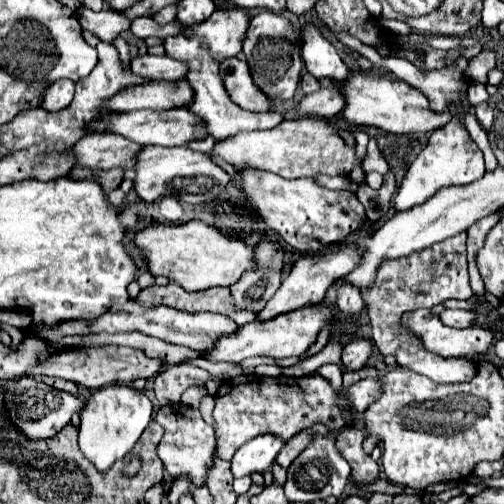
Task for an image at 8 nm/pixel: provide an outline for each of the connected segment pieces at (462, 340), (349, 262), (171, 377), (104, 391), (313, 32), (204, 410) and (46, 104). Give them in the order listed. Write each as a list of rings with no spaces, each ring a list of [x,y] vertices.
[[[430,310],[406,312],[402,316],[402,326],[424,342],[428,352],[438,356],[476,356],[490,348],[492,334],[488,328],[450,328],[440,322],[438,316],[432,316]]]
[[[346,240],[346,244],[340,246],[340,250],[324,254],[324,256],[302,256],[290,270],[290,274],[282,280],[280,290],[266,302],[266,306],[256,312],[256,320],[258,322],[268,322],[280,314],[304,308],[308,304],[316,304],[324,298],[324,290],[328,290],[328,286],[332,286],[332,282],[336,278],[342,278],[348,270],[352,270],[352,266],[356,266],[356,258],[360,258],[360,252],[356,250],[356,246],[352,246],[354,240]]]
[[[190,364],[168,366],[154,380],[156,398],[158,398],[160,406],[176,404],[176,402],[180,402],[180,396],[184,390],[188,390],[192,386],[206,386],[210,376],[212,376],[210,372],[190,366]]]
[[[108,386],[94,392],[84,410],[82,426],[78,434],[78,446],[82,454],[96,466],[96,470],[106,472],[116,460],[122,460],[138,442],[140,434],[152,420],[152,402],[134,388],[128,386]]]
[[[308,22],[306,26],[300,28],[300,38],[302,38],[302,58],[306,64],[306,70],[316,76],[318,80],[326,82],[340,82],[348,78],[350,70],[342,62],[338,50],[334,44],[320,32],[318,24]]]
[[[206,396],[201,400],[199,411],[203,419],[211,426],[214,426],[214,419],[213,419],[213,409],[215,405],[215,399],[213,396]]]
[[[58,80],[52,86],[48,86],[48,92],[44,94],[42,108],[48,112],[58,112],[66,108],[74,98],[74,82],[72,80]]]

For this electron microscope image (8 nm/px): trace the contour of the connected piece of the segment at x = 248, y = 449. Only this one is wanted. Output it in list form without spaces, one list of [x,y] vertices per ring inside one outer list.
[[[270,434],[248,440],[248,444],[244,444],[232,458],[234,476],[244,478],[252,476],[254,472],[266,472],[274,464],[280,448],[282,442],[272,438]]]

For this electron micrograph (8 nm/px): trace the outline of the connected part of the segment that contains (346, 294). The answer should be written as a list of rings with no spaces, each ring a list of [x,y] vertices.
[[[340,284],[338,300],[336,300],[336,310],[340,310],[340,314],[348,314],[350,312],[350,316],[360,316],[366,310],[366,306],[362,302],[360,292],[354,286]]]

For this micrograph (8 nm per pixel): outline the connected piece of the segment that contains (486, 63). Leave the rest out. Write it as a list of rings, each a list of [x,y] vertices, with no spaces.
[[[482,50],[478,56],[470,58],[468,68],[466,68],[466,78],[468,80],[480,80],[482,84],[486,84],[486,74],[494,68],[496,56],[492,50]]]

